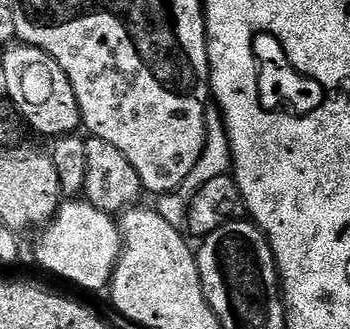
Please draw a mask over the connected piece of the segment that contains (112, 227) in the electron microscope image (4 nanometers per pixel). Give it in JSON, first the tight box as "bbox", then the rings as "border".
{"bbox":[35,198,123,292],"border":[[[71,198],[60,207],[51,223],[38,236],[35,256],[45,271],[79,288],[88,288],[91,292],[99,292],[102,288],[104,291],[110,285],[119,255],[123,253],[123,233],[119,231],[112,213],[97,210],[86,199]]]}

